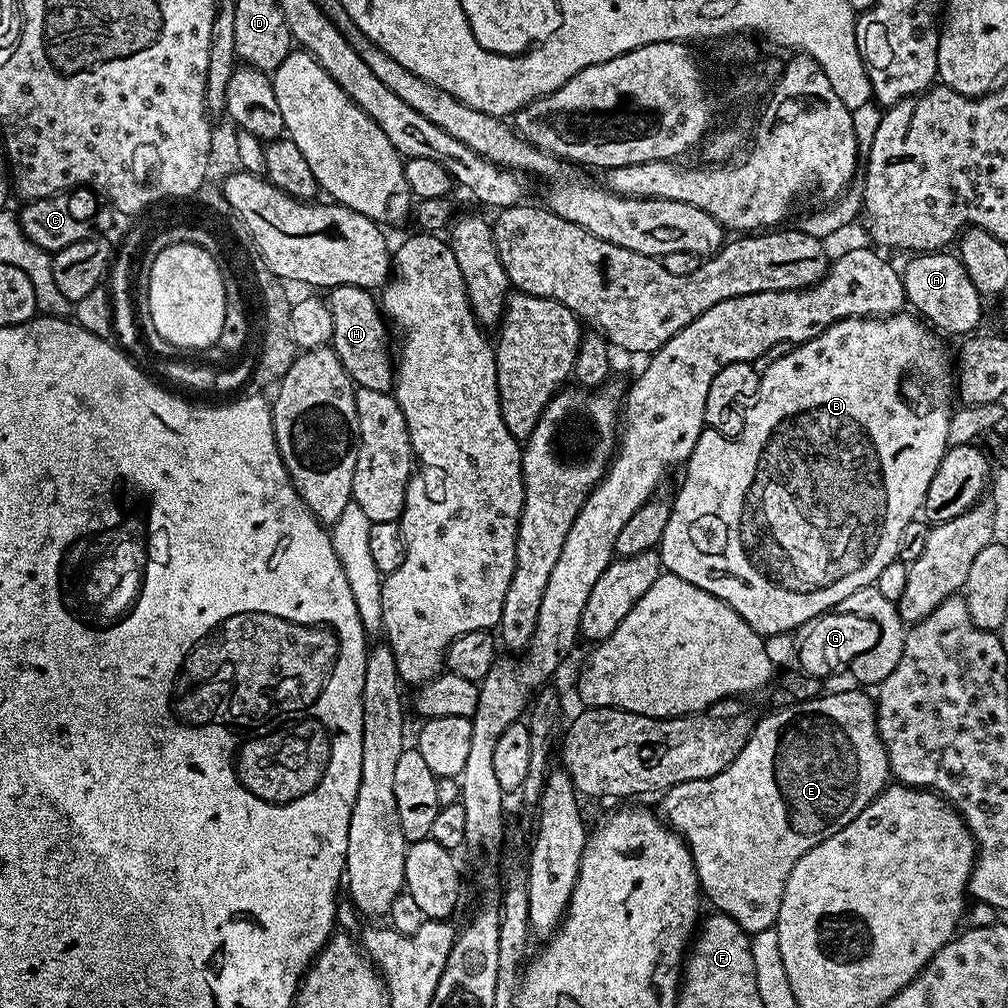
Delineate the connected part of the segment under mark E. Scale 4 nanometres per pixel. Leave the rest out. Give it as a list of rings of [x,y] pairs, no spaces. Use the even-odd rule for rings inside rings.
[[[856,691],[860,692],[836,692],[833,696],[821,694],[810,700],[792,702],[789,703],[789,708],[780,708],[777,712],[762,717],[761,720],[757,719],[746,746],[742,746],[738,758],[734,758],[734,762],[730,762],[730,766],[725,772],[711,776],[708,780],[682,782],[663,793],[664,801],[661,802],[659,811],[668,827],[674,832],[679,832],[684,843],[688,845],[707,903],[709,900],[716,907],[713,909],[717,913],[734,918],[734,922],[738,922],[738,926],[742,926],[742,930],[746,933],[753,934],[775,929],[778,910],[782,906],[782,894],[786,890],[786,878],[790,878],[790,870],[794,870],[798,858],[802,858],[802,854],[814,850],[814,846],[821,844],[828,836],[838,834],[838,830],[842,830],[850,821],[858,818],[860,811],[879,792],[883,792],[889,783],[888,755],[876,725],[876,705],[873,697],[864,693],[867,691]]]

